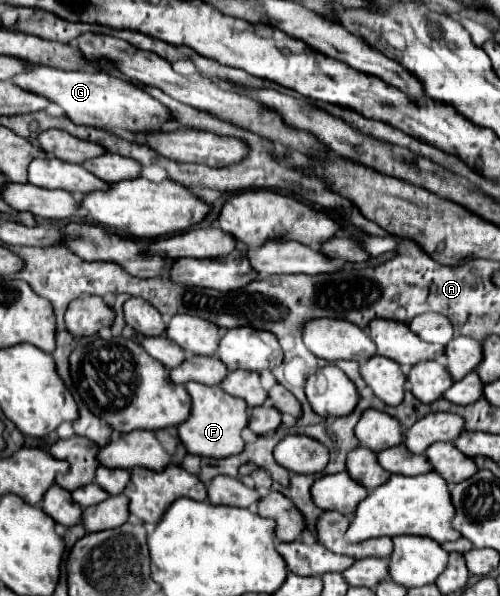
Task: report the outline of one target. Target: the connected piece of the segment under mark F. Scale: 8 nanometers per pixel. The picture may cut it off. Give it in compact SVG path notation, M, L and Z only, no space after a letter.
M186 382L184 386L192 398L190 416L178 426L178 438L186 452L206 458L228 458L238 454L244 448L240 432L248 424L246 402L226 394L220 386L204 386L200 382Z

